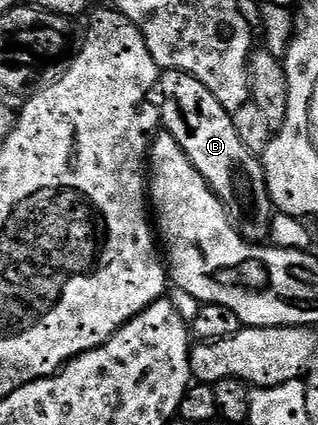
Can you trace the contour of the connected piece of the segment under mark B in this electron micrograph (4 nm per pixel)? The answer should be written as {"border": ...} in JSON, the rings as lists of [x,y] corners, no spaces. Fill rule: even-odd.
{"border":[[[165,71],[158,81],[158,92],[164,95],[158,111],[165,133],[172,135],[190,158],[190,162],[211,184],[234,221],[240,237],[249,242],[264,242],[271,234],[274,205],[266,182],[264,165],[257,153],[246,150],[238,130],[234,130],[232,113],[194,78],[185,72]]]}

